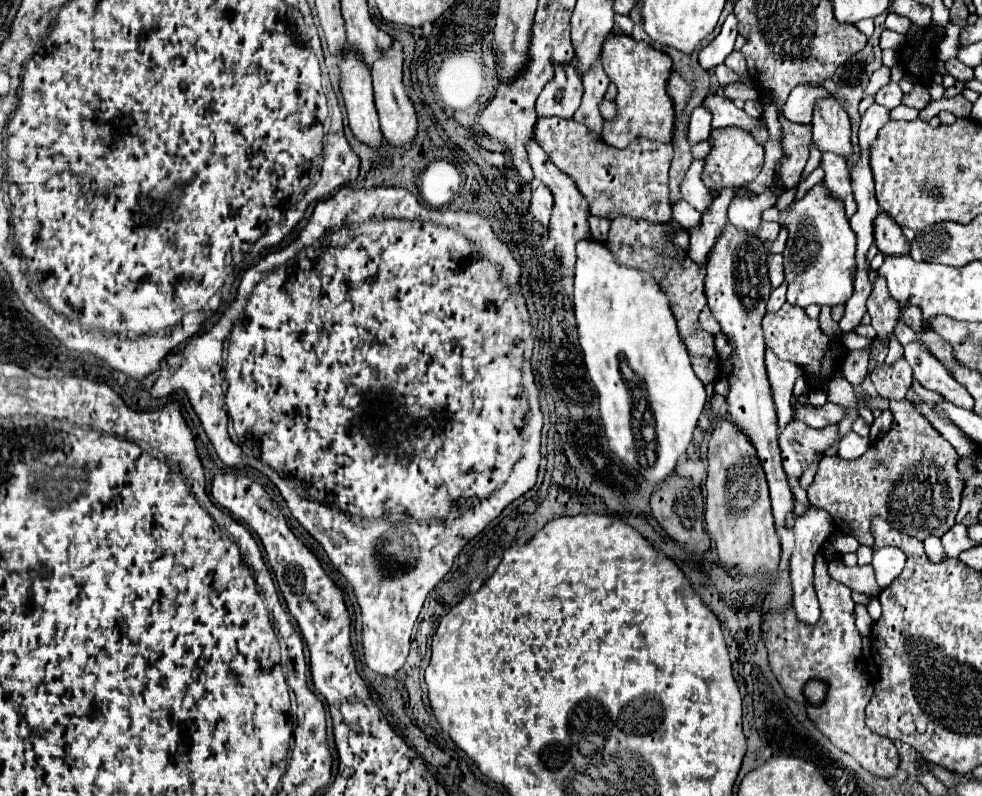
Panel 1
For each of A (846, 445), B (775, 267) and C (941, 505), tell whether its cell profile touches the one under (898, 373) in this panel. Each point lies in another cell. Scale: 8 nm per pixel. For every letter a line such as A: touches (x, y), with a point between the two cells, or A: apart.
A: apart
B: apart
C: touches (899, 400)

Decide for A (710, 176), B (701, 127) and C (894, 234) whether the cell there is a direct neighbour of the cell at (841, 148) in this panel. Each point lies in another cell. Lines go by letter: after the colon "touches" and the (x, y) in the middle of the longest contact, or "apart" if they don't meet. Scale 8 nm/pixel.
A: apart
B: apart
C: apart

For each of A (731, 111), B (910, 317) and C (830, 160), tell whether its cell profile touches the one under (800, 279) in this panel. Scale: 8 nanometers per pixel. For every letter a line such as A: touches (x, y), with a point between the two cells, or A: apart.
A: apart
B: apart
C: touches (836, 198)

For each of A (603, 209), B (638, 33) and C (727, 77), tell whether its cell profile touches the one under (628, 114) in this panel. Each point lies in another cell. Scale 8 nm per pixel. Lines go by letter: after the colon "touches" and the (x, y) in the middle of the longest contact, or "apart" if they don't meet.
A: touches (634, 140)
B: touches (640, 39)
C: apart

